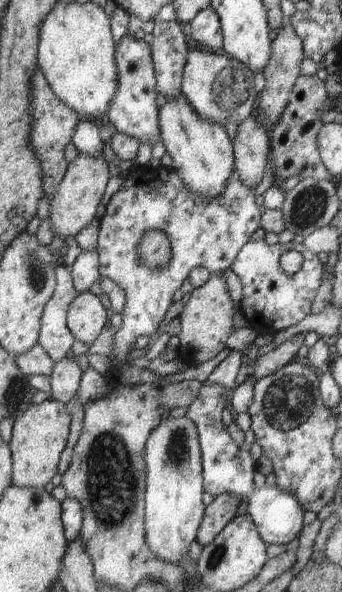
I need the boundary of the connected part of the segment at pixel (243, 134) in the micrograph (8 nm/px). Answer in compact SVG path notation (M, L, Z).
M253 115L237 124L237 135L232 139L232 146L234 149L234 169L239 172L240 180L246 186L255 189L263 179L265 164L269 161L267 158L270 150L270 139L267 138L263 127L257 125Z

